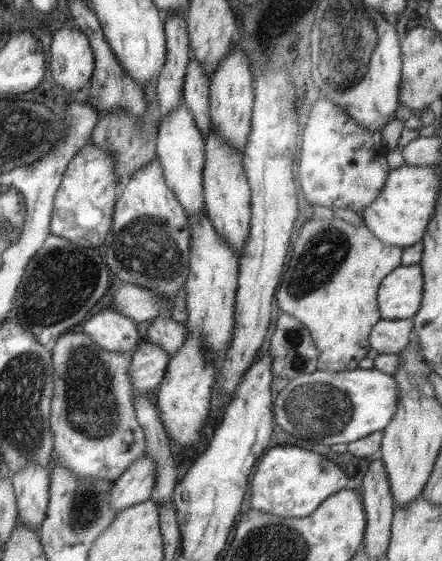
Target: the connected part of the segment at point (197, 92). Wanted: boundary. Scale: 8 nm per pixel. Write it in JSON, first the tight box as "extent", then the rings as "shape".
{"extent":[183,56,210,138],"shape":[[[191,56],[184,80],[183,102],[189,107],[204,138],[210,133],[210,75]]]}

